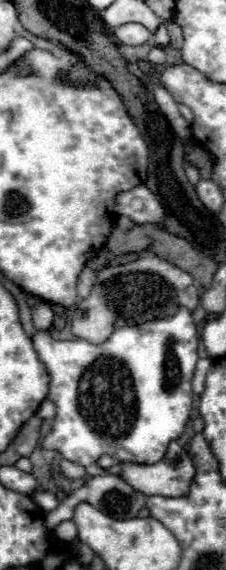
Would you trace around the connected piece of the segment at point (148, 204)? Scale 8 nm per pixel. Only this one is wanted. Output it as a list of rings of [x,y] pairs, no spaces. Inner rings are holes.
[[[143,184],[135,186],[131,190],[119,192],[119,196],[115,196],[115,212],[119,216],[127,216],[135,224],[161,222],[165,216],[165,210],[159,204],[159,200],[155,200],[155,196],[147,194],[147,192],[149,192],[149,188]]]

